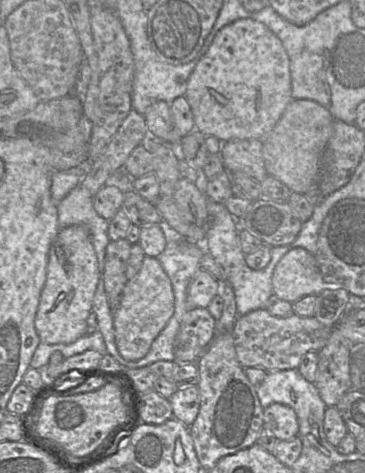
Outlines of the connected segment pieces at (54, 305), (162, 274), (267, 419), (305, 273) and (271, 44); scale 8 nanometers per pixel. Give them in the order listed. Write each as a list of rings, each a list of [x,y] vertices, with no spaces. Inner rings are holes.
[[[71,225],[59,230],[50,251],[46,281],[35,317],[40,341],[47,344],[71,344],[87,334],[87,319],[99,282],[99,267],[87,227]]]
[[[145,256],[138,273],[124,287],[117,307],[112,311],[115,342],[120,355],[128,361],[146,356],[152,342],[174,314],[172,283],[156,257]]]
[[[273,403],[264,409],[264,428],[279,440],[292,440],[299,434],[299,423],[293,408]]]
[[[302,247],[291,249],[280,259],[272,283],[274,294],[291,303],[308,295],[318,296],[328,287],[314,255]]]
[[[238,19],[219,30],[205,56],[190,75],[184,96],[193,113],[196,129],[223,141],[263,139],[292,102],[290,60],[281,40],[263,23]]]

